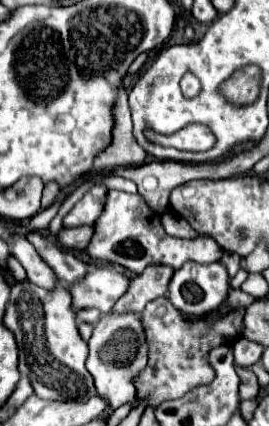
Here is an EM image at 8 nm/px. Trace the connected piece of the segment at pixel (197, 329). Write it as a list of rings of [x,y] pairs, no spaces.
[[[165,296],[149,302],[147,308],[141,312],[141,326],[147,330],[145,338],[147,338],[149,362],[133,382],[139,400],[147,398],[145,404],[153,408],[165,400],[181,398],[199,384],[211,384],[215,378],[215,370],[211,368],[207,354],[209,350],[223,344],[233,344],[235,338],[243,336],[245,330],[243,316],[245,308],[229,310],[227,316],[211,316],[211,314],[191,316],[177,310]]]

